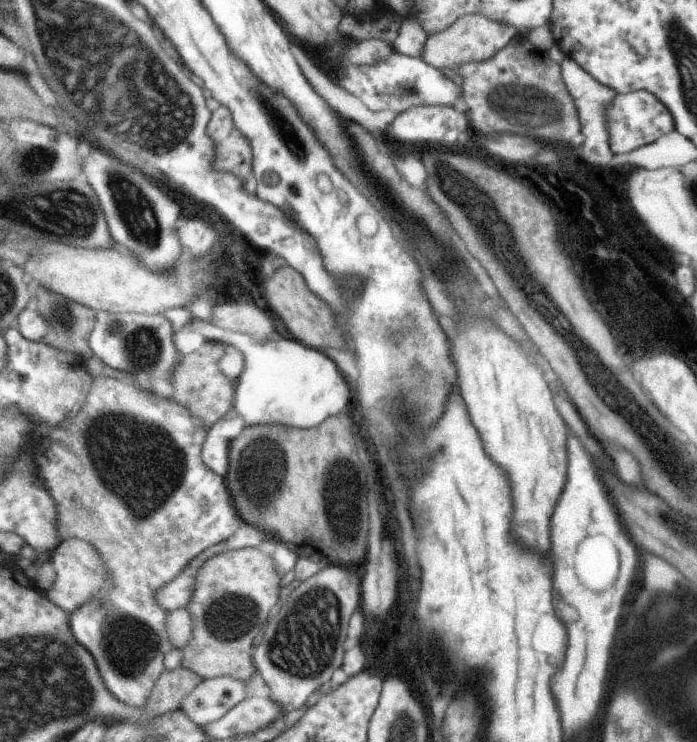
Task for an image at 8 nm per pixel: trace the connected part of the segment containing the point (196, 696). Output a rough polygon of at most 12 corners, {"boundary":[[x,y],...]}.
{"boundary":[[228,676],[198,680],[180,708],[211,722],[248,695]]}

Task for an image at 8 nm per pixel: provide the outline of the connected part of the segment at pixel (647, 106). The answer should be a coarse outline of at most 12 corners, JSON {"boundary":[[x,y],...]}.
{"boundary":[[645,89],[606,110],[613,154],[673,130],[668,107]]}

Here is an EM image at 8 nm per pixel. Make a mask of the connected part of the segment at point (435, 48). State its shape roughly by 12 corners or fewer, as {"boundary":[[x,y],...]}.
{"boundary":[[465,15],[427,37],[417,58],[439,70],[495,56],[513,27]]}

